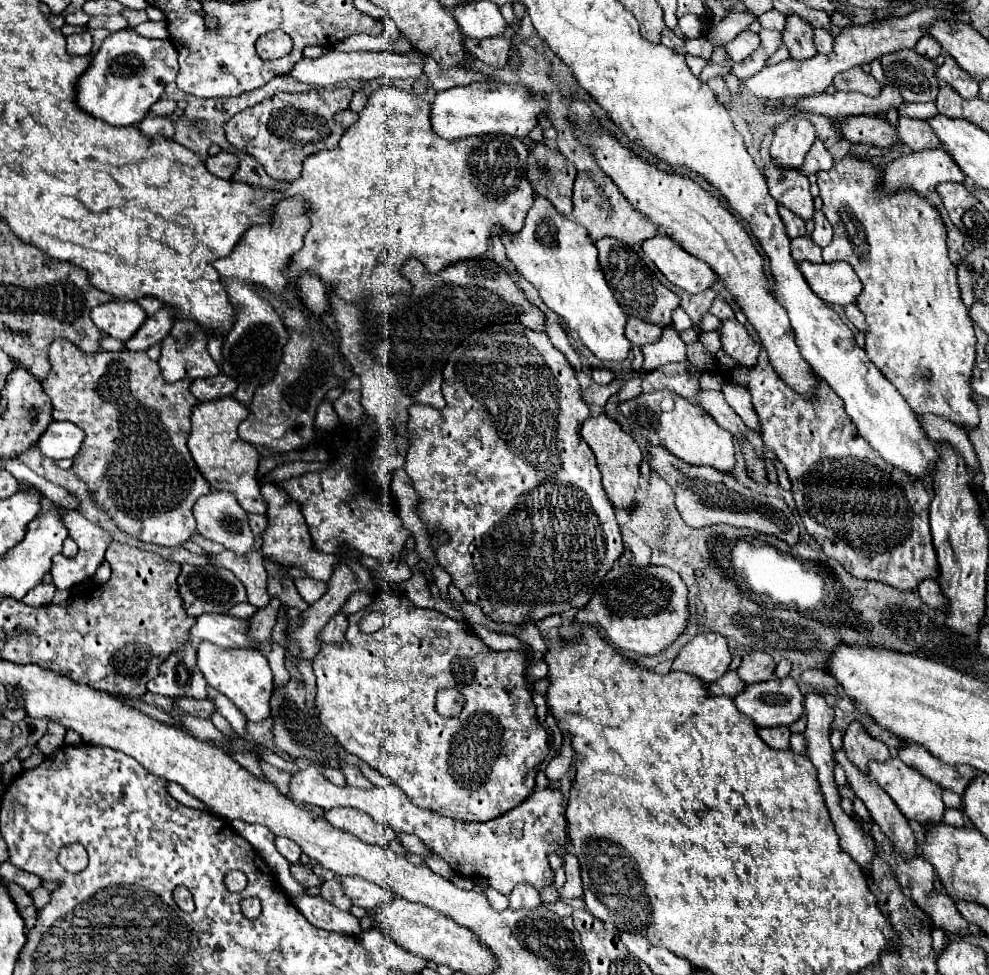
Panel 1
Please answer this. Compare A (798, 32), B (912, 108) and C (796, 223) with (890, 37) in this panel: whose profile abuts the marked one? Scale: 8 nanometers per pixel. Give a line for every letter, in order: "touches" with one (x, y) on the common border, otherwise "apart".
A: touches (802, 59)
B: apart
C: apart

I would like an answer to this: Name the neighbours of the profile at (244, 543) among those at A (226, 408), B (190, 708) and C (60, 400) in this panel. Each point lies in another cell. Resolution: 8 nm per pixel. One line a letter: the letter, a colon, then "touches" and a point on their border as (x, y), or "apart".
A: touches (233, 495)
B: apart
C: touches (192, 509)

